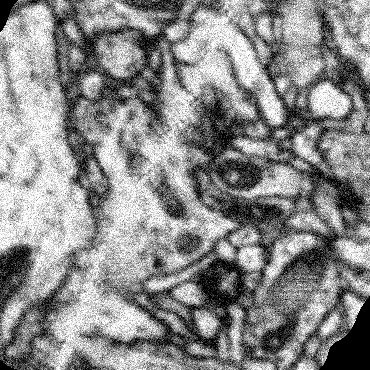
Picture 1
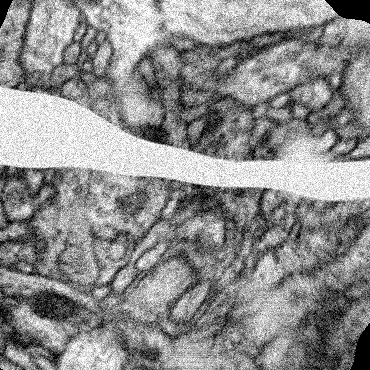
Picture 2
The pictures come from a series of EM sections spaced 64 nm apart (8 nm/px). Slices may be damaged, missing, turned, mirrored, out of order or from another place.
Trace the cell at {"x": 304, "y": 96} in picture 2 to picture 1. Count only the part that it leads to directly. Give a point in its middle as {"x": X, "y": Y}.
{"x": 123, "y": 55}

